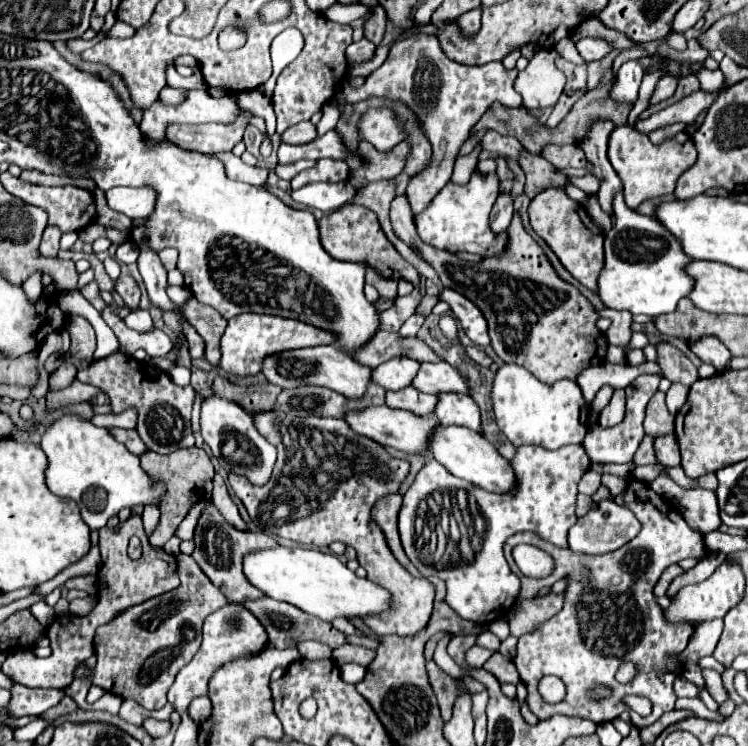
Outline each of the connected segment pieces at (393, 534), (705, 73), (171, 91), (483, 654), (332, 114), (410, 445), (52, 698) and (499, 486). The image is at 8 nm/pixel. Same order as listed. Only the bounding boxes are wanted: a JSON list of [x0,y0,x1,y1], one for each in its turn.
[[373,494,419,576],[697,68,727,94],[158,86,187,104],[467,646,493,668],[317,100,339,136],[345,406,439,454],[9,684,65,718],[429,426,517,494]]

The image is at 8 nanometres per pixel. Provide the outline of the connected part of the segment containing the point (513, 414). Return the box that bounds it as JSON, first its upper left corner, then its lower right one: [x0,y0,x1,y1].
[491,366,589,450]

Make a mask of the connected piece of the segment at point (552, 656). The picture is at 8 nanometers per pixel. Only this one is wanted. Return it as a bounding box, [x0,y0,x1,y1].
[505,462,703,728]

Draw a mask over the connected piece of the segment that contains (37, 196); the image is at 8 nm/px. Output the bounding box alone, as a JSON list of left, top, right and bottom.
[1,172,97,232]

